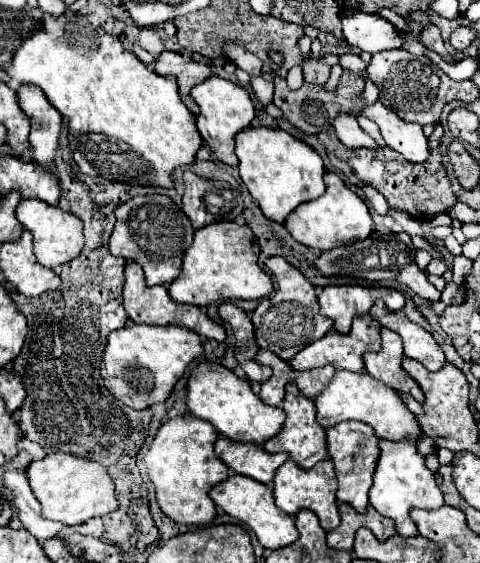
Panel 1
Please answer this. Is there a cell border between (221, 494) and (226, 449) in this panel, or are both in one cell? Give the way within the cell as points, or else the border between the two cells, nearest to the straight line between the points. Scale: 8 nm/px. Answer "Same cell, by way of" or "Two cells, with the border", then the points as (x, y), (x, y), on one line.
Two cells, with the border (231, 473), (243, 474), (244, 476), (254, 478), (254, 480), (257, 480), (258, 482), (262, 482), (262, 484), (271, 485)

